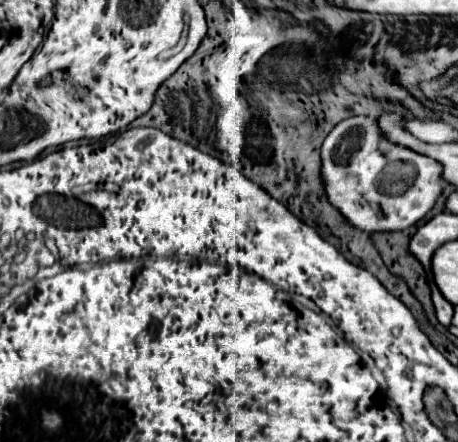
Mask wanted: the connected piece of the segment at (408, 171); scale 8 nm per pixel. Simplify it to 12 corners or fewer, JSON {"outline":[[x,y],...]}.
{"outline":[[352,116],[322,144],[328,202],[362,232],[422,220],[428,156]]}

